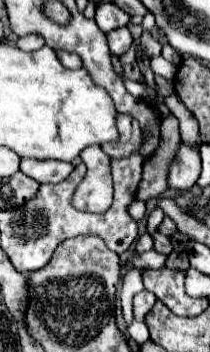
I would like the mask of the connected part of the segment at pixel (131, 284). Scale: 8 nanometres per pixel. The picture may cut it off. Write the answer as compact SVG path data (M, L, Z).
M129 270L123 276L123 286L121 286L121 306L123 306L123 318L125 324L129 326L133 322L133 310L131 310L131 300L137 292L143 290L143 282L141 282L141 272L139 270Z

